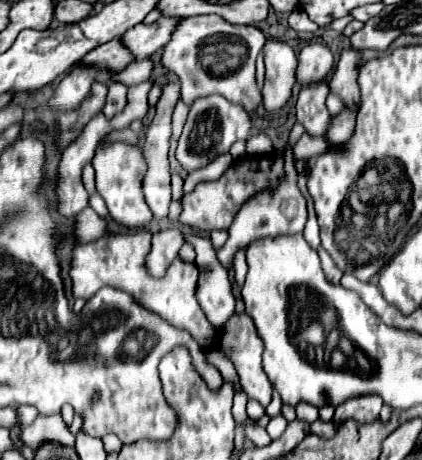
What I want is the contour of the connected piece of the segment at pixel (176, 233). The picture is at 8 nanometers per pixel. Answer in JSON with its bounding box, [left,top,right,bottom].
[147,228,183,276]

